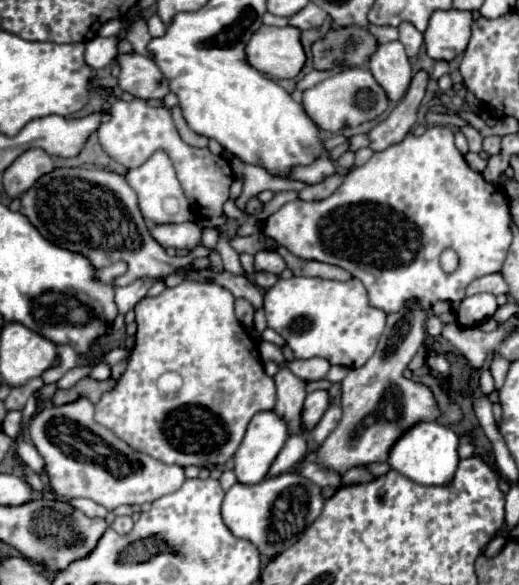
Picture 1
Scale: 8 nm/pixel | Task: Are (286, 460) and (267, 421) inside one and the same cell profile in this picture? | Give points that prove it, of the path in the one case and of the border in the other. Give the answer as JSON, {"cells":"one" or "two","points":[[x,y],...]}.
{"cells":"two","points":[[267,477],[272,462],[274,462],[280,450],[284,447],[286,440],[291,435]]}

